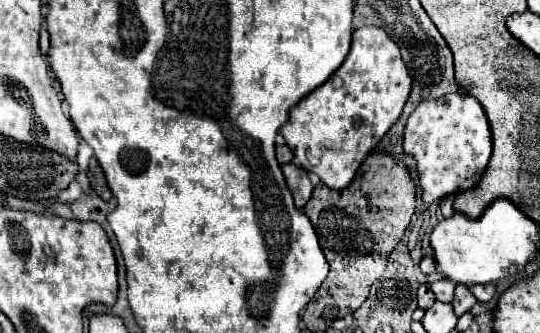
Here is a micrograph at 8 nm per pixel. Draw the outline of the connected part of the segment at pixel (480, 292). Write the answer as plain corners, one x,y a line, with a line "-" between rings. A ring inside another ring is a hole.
477,284
469,286
469,290
473,292
473,296
479,302
491,302
495,298
495,284

